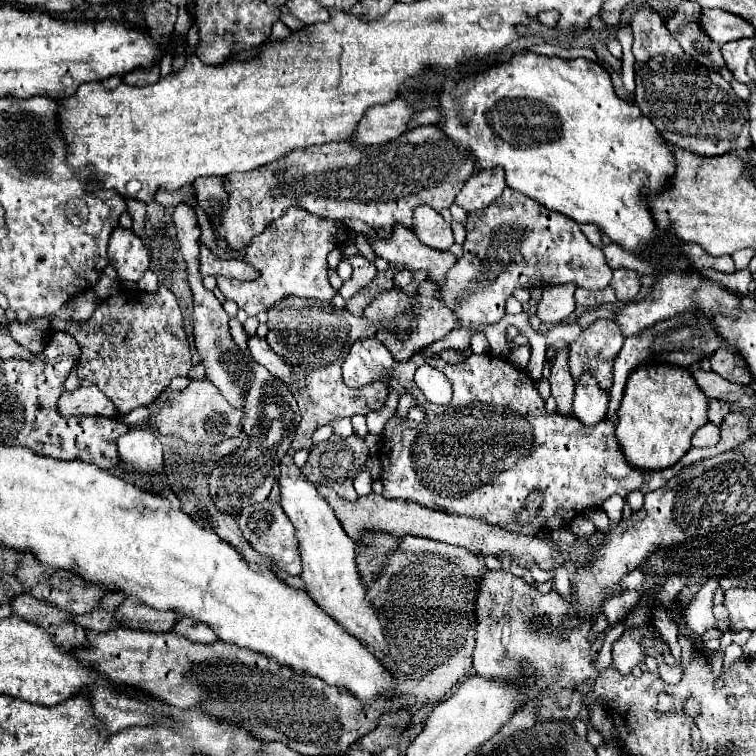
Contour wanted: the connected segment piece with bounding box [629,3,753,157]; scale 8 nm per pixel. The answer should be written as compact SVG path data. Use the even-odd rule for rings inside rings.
M637 3L635 13L629 21L633 29L633 55L635 55L635 105L641 113L657 127L663 139L681 149L689 149L701 157L725 155L731 149L749 149L753 147L749 137L749 113L745 101L741 101L731 85L711 69L705 69L693 59L685 59L685 51L677 39L669 33L665 21L653 11L647 3Z

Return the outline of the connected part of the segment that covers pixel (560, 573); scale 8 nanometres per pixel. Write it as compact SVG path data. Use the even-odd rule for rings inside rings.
M559 565L555 569L555 583L553 583L555 591L561 595L561 597L569 597L571 595L571 581L569 581L569 573L564 566Z

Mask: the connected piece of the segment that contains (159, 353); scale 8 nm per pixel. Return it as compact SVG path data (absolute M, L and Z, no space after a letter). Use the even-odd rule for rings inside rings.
M159 287L155 293L125 289L103 299L95 309L93 319L85 323L63 321L61 317L53 317L49 323L53 331L65 331L79 343L81 357L75 371L79 383L83 387L99 387L115 403L119 413L149 405L173 377L185 377L191 369L183 315L175 295L167 287Z

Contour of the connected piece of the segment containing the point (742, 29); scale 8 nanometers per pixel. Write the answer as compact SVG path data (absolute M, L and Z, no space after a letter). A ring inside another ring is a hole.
M701 9L699 25L701 31L707 33L717 45L755 35L749 21L741 21L741 17L733 17L733 13L725 13L723 9Z

